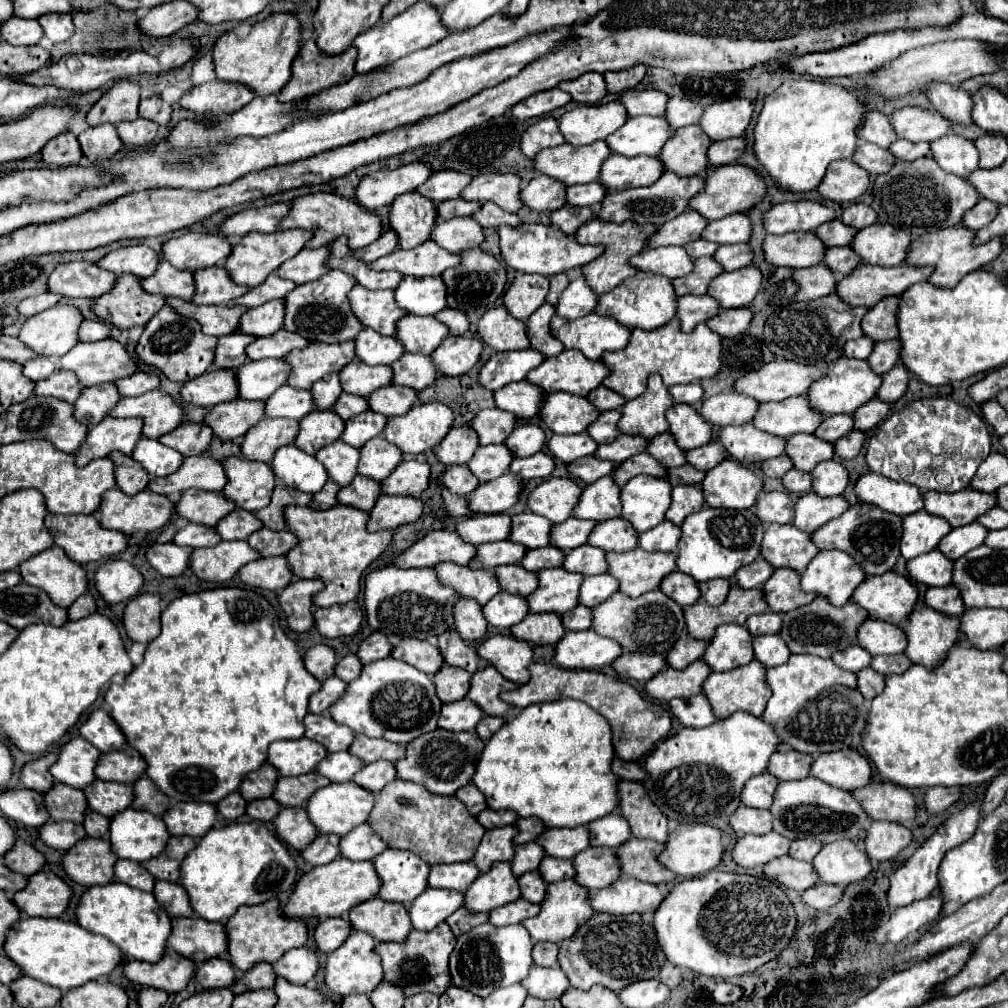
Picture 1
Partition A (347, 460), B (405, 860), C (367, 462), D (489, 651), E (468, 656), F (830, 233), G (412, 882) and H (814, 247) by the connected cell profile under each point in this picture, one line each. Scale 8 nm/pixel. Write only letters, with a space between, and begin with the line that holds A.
A
B G
C
D
E
F
H

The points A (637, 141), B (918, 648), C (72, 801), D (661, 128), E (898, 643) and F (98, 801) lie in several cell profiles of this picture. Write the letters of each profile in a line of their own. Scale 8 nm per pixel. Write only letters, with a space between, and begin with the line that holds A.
A D
B
C
E
F

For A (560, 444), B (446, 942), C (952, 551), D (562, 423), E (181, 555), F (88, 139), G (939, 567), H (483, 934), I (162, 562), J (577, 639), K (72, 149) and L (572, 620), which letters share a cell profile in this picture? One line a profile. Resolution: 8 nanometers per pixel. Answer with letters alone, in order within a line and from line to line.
A
B
C
D
E I
F
G
H
J
K
L

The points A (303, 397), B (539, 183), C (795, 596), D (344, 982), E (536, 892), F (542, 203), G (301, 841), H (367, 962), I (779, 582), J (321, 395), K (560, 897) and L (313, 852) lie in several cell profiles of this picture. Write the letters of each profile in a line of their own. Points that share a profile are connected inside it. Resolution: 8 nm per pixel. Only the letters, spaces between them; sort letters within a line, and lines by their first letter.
A
B F
C I
D H
E
G
J
K
L

